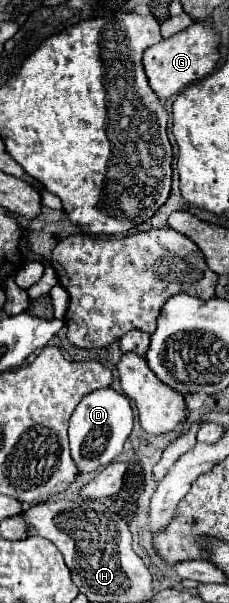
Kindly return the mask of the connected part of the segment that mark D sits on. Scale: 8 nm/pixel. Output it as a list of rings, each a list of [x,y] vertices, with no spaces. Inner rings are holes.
[[[110,386],[86,394],[76,406],[70,418],[70,430],[68,430],[70,450],[74,456],[74,462],[78,464],[78,470],[94,472],[114,462],[114,458],[122,452],[122,446],[130,436],[132,422],[134,422],[134,412],[132,412],[130,400],[124,394],[118,394]]]

